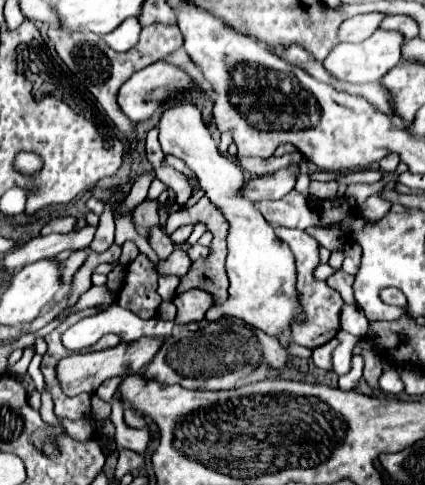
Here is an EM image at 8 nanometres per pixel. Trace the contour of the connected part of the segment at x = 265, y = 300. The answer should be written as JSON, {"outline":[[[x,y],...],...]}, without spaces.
{"outline":[[[177,102],[169,106],[161,114],[157,128],[163,152],[181,158],[197,174],[199,186],[223,210],[231,226],[227,236],[227,274],[231,280],[229,298],[225,304],[209,308],[206,320],[217,322],[223,316],[235,316],[271,336],[277,336],[281,344],[287,346],[291,342],[289,328],[295,320],[301,318],[295,292],[295,258],[289,246],[275,236],[271,224],[261,216],[261,212],[249,200],[239,196],[237,190],[245,184],[243,170],[235,164],[233,158],[227,158],[217,150],[215,140],[201,120],[201,112],[193,102]]]}

